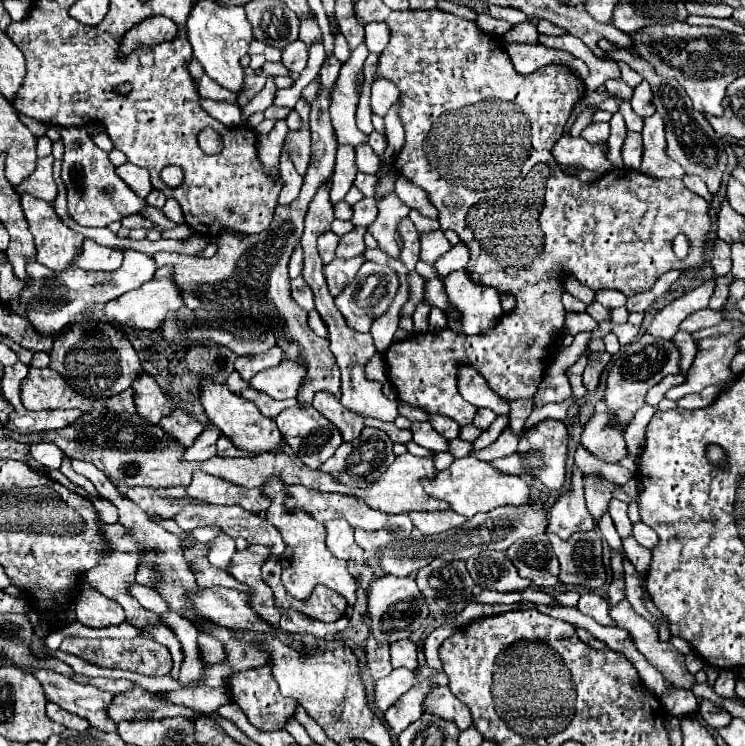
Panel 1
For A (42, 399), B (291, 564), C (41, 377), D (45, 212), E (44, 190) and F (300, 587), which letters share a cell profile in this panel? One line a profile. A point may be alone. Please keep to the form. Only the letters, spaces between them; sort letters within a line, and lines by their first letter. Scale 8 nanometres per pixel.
A C
B F
D
E

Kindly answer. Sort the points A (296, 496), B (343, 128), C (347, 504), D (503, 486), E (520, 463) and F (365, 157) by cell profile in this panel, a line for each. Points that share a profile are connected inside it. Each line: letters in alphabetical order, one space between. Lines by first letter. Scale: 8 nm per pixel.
A C
B
D
E
F

